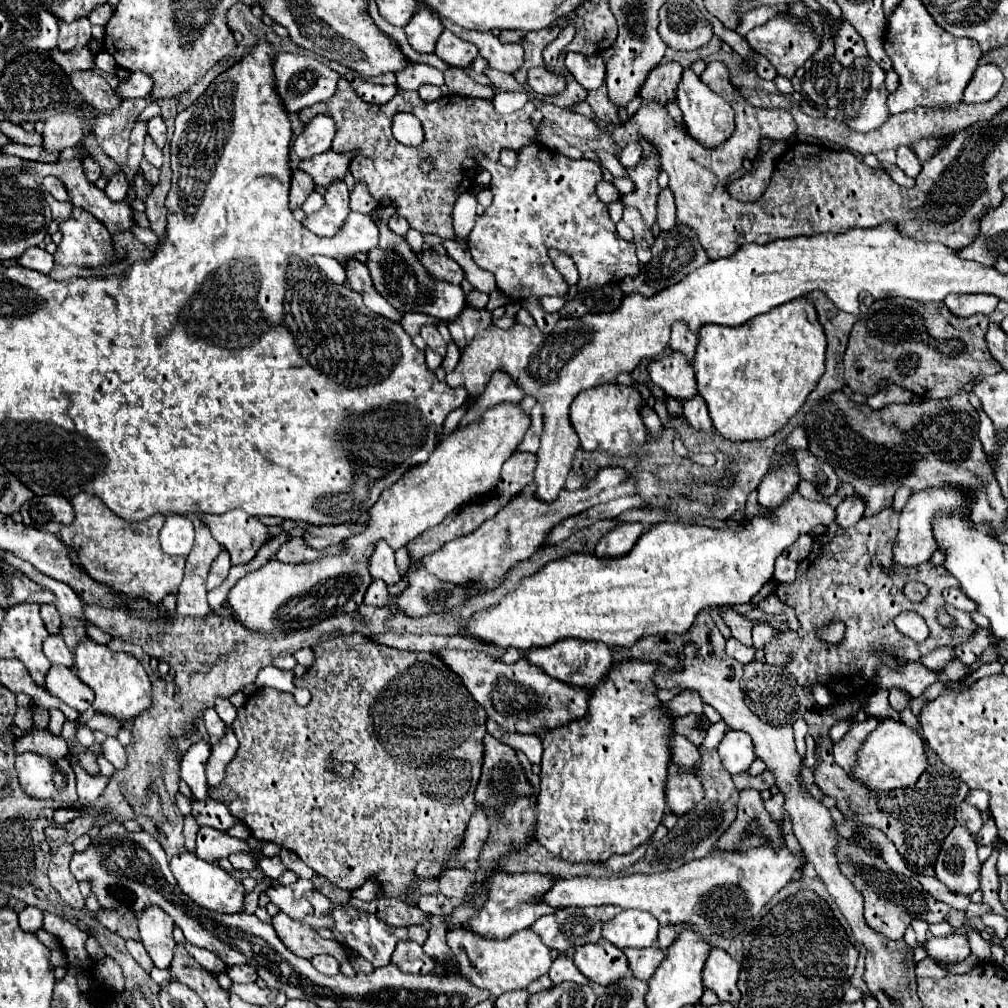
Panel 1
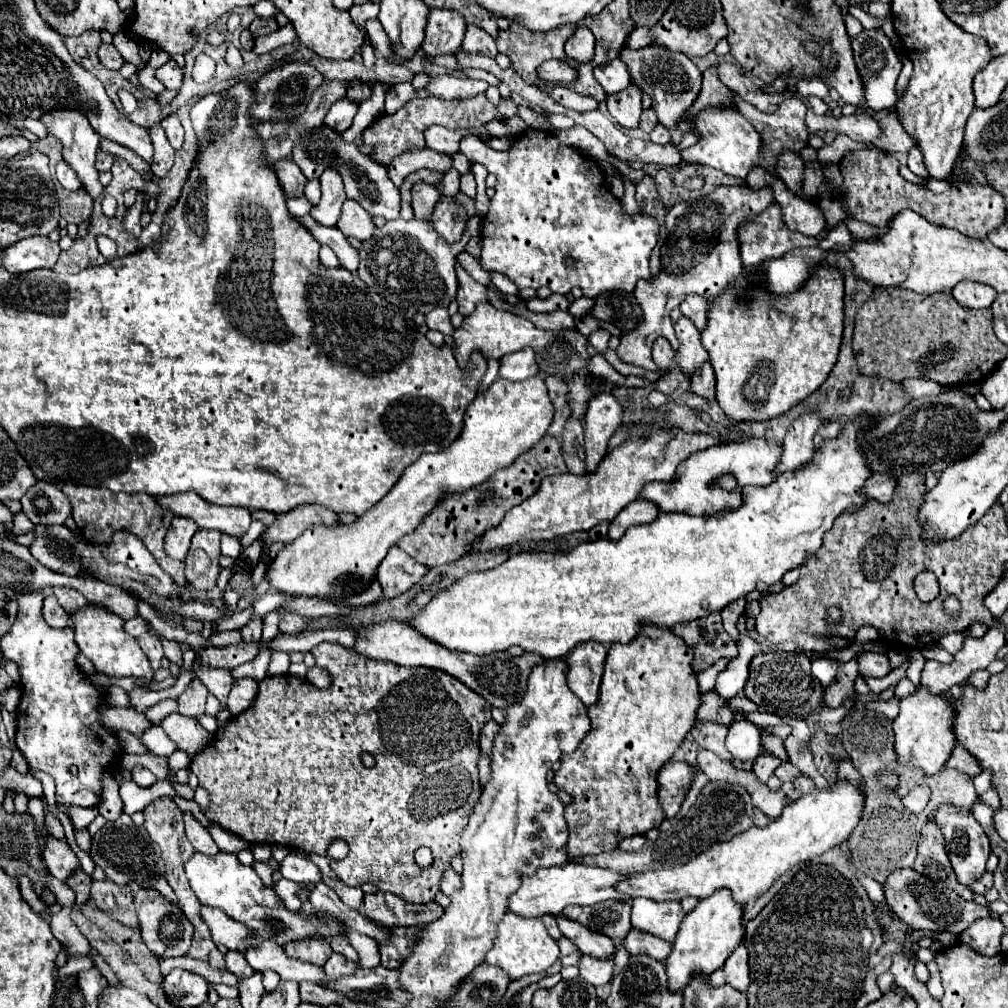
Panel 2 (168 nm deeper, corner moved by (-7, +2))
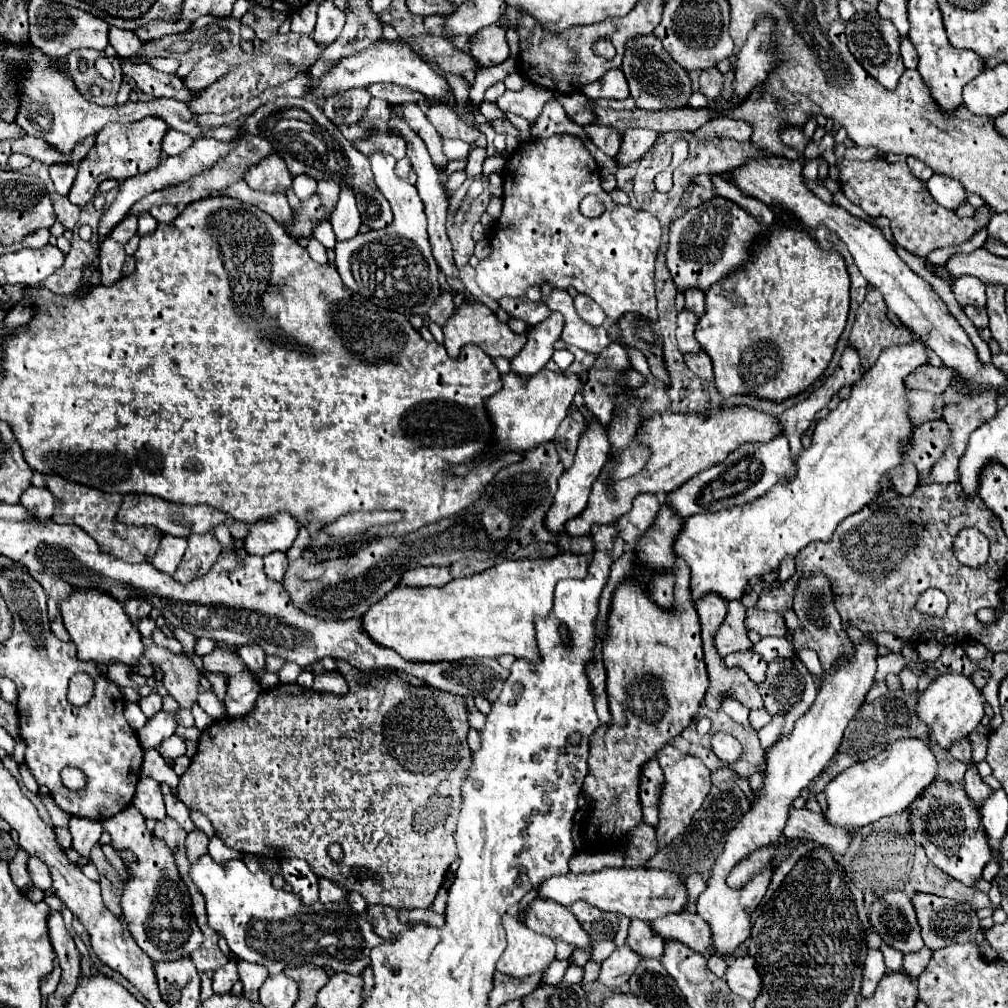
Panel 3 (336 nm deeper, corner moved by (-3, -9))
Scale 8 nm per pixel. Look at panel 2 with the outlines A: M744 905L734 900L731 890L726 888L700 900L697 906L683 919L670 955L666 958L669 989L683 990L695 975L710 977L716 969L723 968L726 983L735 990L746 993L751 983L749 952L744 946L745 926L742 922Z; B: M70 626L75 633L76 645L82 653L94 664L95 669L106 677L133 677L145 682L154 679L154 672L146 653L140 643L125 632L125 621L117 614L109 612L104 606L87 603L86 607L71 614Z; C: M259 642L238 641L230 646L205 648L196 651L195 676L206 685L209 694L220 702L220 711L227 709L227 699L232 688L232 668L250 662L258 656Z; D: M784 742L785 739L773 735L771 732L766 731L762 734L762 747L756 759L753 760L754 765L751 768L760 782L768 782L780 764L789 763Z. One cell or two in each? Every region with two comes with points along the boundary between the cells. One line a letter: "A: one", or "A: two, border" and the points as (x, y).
A: two, border (743, 943), (725, 960), (723, 967)
B: one
C: two, border (199, 652), (197, 660), (204, 665), (226, 667), (231, 670)
D: two, border (762, 746), (773, 752), (783, 762)

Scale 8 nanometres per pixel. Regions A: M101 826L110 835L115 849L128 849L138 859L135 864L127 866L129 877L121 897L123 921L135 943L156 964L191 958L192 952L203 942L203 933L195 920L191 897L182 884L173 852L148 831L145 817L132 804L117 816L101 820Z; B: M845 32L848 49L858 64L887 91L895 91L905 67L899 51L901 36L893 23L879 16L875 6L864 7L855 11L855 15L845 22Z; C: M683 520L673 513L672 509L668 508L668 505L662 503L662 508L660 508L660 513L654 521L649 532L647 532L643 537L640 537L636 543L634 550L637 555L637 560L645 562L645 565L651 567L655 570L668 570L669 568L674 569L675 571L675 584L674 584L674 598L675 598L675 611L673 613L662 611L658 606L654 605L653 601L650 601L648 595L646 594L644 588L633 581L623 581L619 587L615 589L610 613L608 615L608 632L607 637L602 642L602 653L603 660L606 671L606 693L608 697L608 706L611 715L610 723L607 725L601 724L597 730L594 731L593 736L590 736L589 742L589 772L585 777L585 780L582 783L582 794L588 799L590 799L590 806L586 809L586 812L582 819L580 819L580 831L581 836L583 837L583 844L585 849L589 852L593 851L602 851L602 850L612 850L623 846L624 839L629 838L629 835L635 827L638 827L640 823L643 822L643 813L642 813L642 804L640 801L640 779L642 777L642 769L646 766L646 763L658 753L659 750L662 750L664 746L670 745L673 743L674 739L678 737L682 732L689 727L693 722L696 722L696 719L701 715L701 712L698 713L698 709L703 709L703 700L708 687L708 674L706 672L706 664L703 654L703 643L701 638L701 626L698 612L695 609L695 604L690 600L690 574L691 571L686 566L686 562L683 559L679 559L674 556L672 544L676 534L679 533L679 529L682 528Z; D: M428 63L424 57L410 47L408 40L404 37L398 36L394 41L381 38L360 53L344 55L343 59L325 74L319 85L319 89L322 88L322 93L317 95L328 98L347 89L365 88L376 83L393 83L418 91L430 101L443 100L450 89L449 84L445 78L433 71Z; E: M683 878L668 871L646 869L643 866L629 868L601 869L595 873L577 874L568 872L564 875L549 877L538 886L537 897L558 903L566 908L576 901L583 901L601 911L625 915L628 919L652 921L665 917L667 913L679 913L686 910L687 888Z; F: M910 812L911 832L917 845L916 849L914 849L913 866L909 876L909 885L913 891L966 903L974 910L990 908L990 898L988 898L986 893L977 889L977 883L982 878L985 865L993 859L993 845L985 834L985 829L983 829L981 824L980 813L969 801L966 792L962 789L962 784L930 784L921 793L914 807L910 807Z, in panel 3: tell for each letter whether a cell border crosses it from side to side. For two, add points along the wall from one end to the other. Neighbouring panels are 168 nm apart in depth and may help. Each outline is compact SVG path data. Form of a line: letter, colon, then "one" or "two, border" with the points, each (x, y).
A: one
B: one
C: one
D: one
E: one
F: two, border (917, 846), (920, 845), (927, 858), (942, 871), (968, 886), (976, 886)

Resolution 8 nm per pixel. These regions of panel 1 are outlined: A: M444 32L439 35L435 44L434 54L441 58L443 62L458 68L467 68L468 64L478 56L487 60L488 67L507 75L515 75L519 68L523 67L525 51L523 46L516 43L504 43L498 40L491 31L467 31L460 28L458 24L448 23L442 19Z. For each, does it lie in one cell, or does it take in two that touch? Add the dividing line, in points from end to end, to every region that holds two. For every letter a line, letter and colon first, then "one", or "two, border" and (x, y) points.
A: two, border (444, 29), (448, 29), (459, 38), (472, 43), (478, 54)

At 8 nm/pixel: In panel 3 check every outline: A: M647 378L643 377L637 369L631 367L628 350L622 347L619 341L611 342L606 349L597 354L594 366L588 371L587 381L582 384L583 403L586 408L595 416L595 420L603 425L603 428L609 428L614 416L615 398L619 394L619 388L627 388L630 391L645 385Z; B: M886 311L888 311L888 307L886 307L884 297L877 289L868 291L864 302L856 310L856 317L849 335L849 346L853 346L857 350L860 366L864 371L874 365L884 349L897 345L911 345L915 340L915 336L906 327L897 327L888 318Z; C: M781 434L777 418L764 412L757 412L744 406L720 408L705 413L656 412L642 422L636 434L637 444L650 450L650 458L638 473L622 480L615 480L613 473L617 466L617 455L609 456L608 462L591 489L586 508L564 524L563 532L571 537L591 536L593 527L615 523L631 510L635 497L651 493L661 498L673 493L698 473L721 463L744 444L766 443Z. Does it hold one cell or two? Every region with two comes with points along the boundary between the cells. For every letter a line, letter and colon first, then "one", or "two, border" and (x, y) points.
A: one
B: one
C: one

